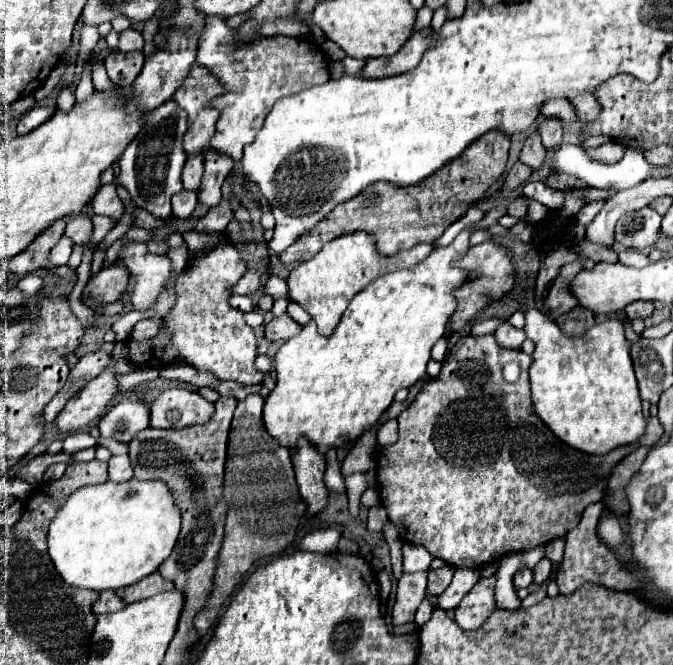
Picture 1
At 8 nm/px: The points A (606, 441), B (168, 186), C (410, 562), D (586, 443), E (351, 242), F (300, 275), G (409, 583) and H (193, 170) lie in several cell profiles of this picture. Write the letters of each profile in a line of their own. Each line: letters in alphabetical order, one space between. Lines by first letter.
A D
B
C
E F
G
H

